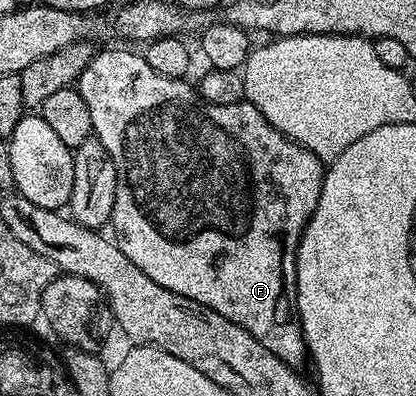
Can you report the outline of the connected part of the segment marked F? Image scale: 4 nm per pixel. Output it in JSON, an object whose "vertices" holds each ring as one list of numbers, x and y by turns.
{"vertices":[[112,48,109,52,97,51,92,61,82,70,78,87,82,98,86,98,86,106,90,109,90,122,95,139,102,142,102,146,110,154,116,171,116,197,114,198,114,210,110,221,111,235,116,245,158,286,166,290,174,290,174,294,182,294,187,300,198,302,218,314,222,318,230,318,242,330,246,330,270,354,282,358,282,362,293,366,305,363,306,349,304,347,304,335,300,329,300,322,296,314,296,251,300,236,304,227,314,214,318,206,318,198,322,194,322,182,326,171,325,165,310,150,302,145,294,143,287,136,270,126,264,115,254,105,241,102,234,105,214,105,203,99,197,89,187,79,166,78,158,74,158,70,150,67,150,62,139,51,127,52,124,48]]}

